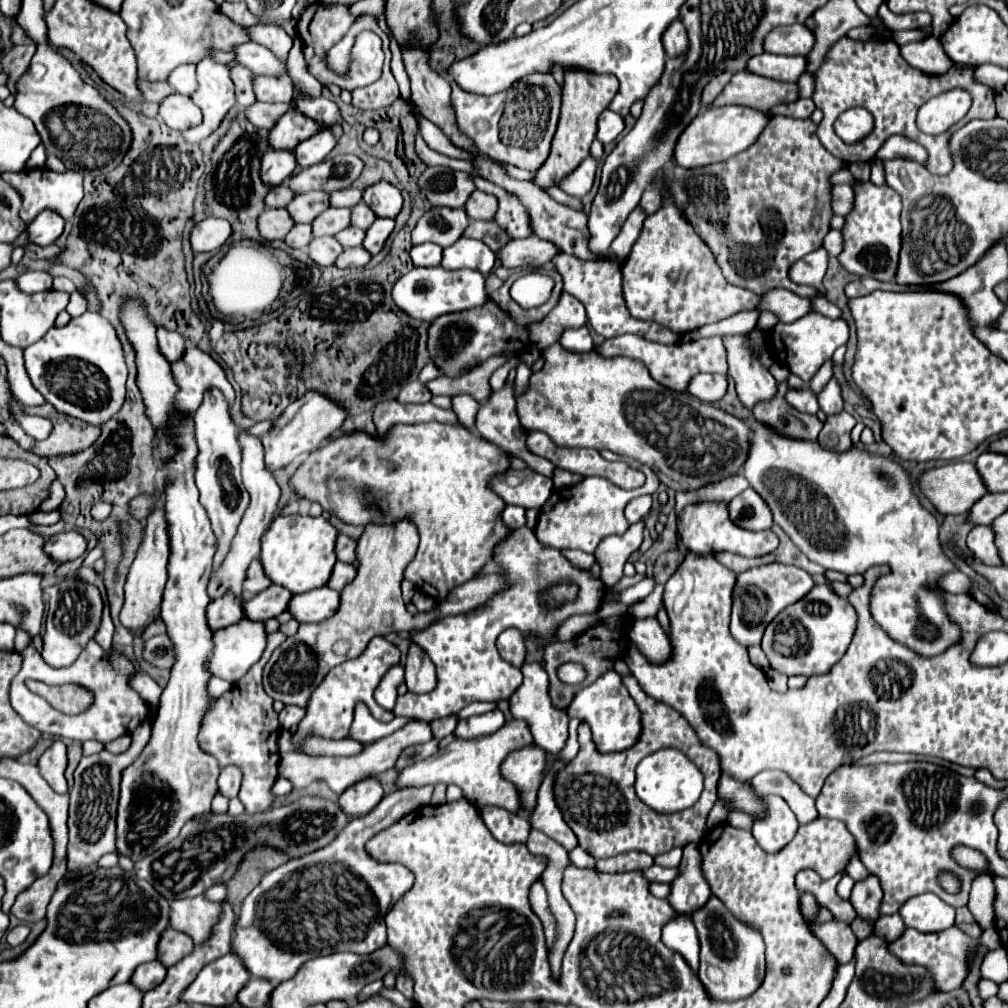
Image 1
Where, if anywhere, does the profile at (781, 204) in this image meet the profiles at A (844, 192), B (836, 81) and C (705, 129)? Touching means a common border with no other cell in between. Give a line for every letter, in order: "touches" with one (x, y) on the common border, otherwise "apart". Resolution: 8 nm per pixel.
A: touches (831, 200)
B: touches (827, 150)
C: touches (735, 154)

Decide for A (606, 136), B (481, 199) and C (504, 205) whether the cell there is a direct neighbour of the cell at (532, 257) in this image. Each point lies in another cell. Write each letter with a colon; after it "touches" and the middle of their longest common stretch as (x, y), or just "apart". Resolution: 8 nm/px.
A: apart
B: apart
C: touches (522, 237)

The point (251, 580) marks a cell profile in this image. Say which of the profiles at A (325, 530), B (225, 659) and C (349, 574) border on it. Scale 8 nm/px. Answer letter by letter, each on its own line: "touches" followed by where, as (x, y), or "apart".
A: touches (264, 571)
B: apart
C: apart

